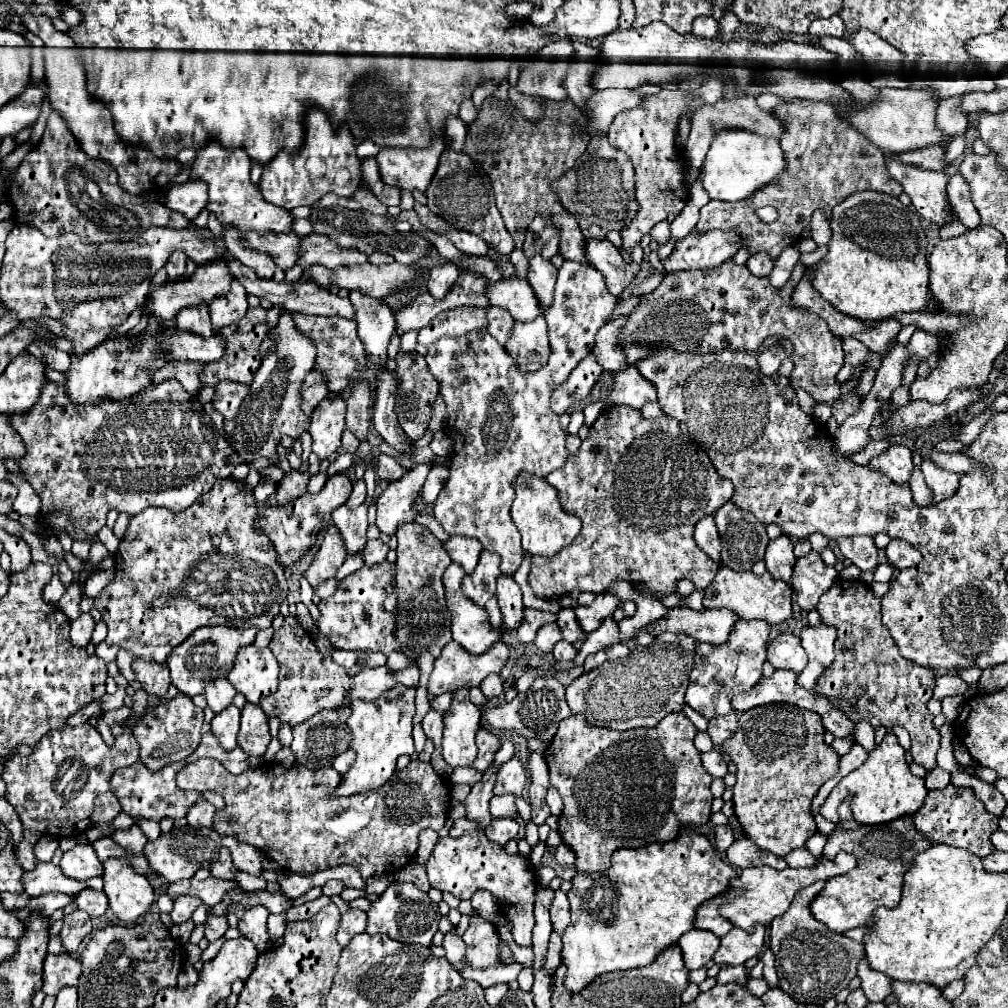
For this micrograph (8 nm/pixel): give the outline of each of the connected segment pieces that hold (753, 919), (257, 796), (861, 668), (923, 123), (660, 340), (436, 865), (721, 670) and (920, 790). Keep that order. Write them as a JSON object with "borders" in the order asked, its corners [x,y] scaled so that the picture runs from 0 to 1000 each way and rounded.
{"borders":[[[[833,845],[829,849],[829,853],[821,853],[821,851],[813,851],[813,857],[810,861],[798,861],[798,863],[786,863],[786,861],[780,861],[780,863],[768,863],[768,861],[762,861],[762,859],[754,859],[754,861],[738,861],[736,867],[726,873],[724,881],[722,883],[732,883],[736,881],[738,885],[730,891],[726,891],[724,895],[716,897],[712,901],[712,907],[716,911],[720,911],[726,919],[730,921],[736,921],[738,925],[746,925],[748,919],[754,915],[758,919],[764,919],[764,915],[772,909],[772,907],[778,907],[788,891],[788,887],[794,883],[794,881],[800,881],[812,873],[823,873],[831,867],[839,867],[841,863],[845,863],[849,857],[849,851],[845,851],[843,847],[839,845]]],[[[200,752],[196,756],[185,758],[177,766],[177,780],[181,784],[212,784],[222,792],[224,800],[220,804],[214,804],[212,810],[212,823],[218,829],[230,829],[236,835],[250,837],[256,843],[264,845],[272,855],[276,855],[278,861],[286,861],[288,865],[298,867],[312,867],[337,857],[347,857],[355,861],[361,873],[377,867],[391,867],[393,863],[409,855],[415,841],[415,827],[421,821],[437,823],[444,812],[446,778],[442,772],[433,768],[425,756],[419,754],[409,754],[403,764],[389,768],[389,772],[381,780],[365,788],[329,792],[329,786],[335,780],[335,776],[337,768],[329,760],[308,764],[304,760],[292,758],[288,764],[284,764],[280,758],[274,756],[232,770],[226,764],[222,764],[222,760],[216,754]]],[[[837,575],[837,581],[835,577],[827,577],[825,583],[815,589],[810,605],[817,619],[831,625],[831,633],[829,653],[817,671],[812,673],[812,681],[808,681],[806,688],[823,694],[823,698],[837,706],[843,716],[859,714],[865,722],[895,720],[903,728],[903,746],[907,756],[925,764],[933,742],[933,726],[927,722],[927,710],[919,702],[927,685],[927,667],[891,649],[891,641],[883,631],[883,625],[873,617],[873,593],[867,591],[863,581],[853,575]]],[[[875,87],[873,97],[867,103],[855,103],[855,109],[841,115],[845,125],[859,133],[867,145],[877,151],[893,153],[901,149],[911,149],[915,145],[931,145],[940,143],[940,137],[929,125],[929,107],[931,97],[927,97],[919,89],[885,89]]],[[[726,258],[710,266],[661,272],[653,288],[639,294],[623,312],[621,325],[613,335],[613,343],[621,349],[621,361],[631,361],[649,351],[647,347],[657,347],[657,343],[671,345],[673,349],[694,347],[696,351],[752,347],[762,333],[772,331],[788,341],[788,367],[783,374],[786,383],[798,385],[813,401],[825,401],[833,389],[829,371],[837,363],[835,337],[821,327],[812,312],[786,306],[788,284],[796,278],[798,268],[800,264],[792,260],[776,286],[768,286],[762,276],[746,274],[740,264],[732,264]]],[[[466,825],[460,827],[456,831],[435,831],[425,855],[423,855],[423,865],[425,865],[425,875],[429,881],[435,881],[438,885],[446,885],[450,887],[454,893],[466,893],[466,889],[474,883],[480,881],[484,885],[488,885],[494,891],[496,897],[496,905],[502,909],[502,913],[508,917],[508,931],[514,938],[528,938],[528,924],[530,921],[530,883],[532,883],[532,867],[524,855],[524,851],[520,851],[518,847],[512,849],[504,849],[500,845],[498,839],[486,835],[480,825]]],[[[734,615],[716,641],[692,637],[688,649],[688,665],[685,667],[685,681],[681,685],[681,698],[698,712],[718,710],[726,706],[724,694],[736,685],[744,685],[756,673],[756,659],[760,655],[760,637],[764,619],[756,615]]],[[[885,726],[879,728],[879,732],[875,734],[873,740],[869,740],[859,756],[845,764],[841,770],[837,770],[827,784],[823,786],[823,790],[819,792],[819,796],[813,800],[813,808],[823,813],[823,815],[831,815],[831,800],[839,794],[839,790],[843,786],[847,786],[845,792],[845,806],[847,806],[847,813],[851,817],[879,817],[885,815],[889,812],[897,812],[897,810],[907,810],[913,802],[915,796],[921,788],[917,772],[911,772],[903,766],[901,756],[897,752],[897,742],[891,738],[889,730]]]]}

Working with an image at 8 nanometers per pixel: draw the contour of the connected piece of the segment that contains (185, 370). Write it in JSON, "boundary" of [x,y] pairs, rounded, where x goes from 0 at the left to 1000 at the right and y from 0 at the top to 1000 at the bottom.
{"boundary":[[[165,359],[157,369],[151,371],[151,383],[163,379],[165,375],[175,375],[188,391],[192,391],[198,385],[198,367],[202,361],[196,359]]]}

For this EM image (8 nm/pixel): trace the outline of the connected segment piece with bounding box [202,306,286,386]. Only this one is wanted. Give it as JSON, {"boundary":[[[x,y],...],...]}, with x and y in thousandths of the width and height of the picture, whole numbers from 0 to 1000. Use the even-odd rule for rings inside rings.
{"boundary":[[[254,304],[254,306],[248,306],[238,319],[224,323],[224,327],[212,327],[212,331],[220,331],[220,335],[224,335],[224,351],[216,359],[204,361],[204,367],[200,367],[200,383],[216,383],[216,379],[222,379],[222,377],[248,381],[258,363],[258,353],[256,353],[258,339],[272,323],[276,323],[276,312],[280,312],[280,308],[284,306],[270,304],[268,308],[262,308],[260,304]]]}

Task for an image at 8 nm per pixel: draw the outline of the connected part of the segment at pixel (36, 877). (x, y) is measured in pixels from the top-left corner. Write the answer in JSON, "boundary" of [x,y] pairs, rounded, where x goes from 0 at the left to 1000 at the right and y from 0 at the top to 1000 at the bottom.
{"boundary":[[[38,855],[32,865],[24,865],[22,877],[30,891],[48,885],[63,885],[67,889],[77,889],[83,881],[87,881],[85,875],[69,873],[67,869],[63,869],[60,859],[54,859],[52,855]]]}

